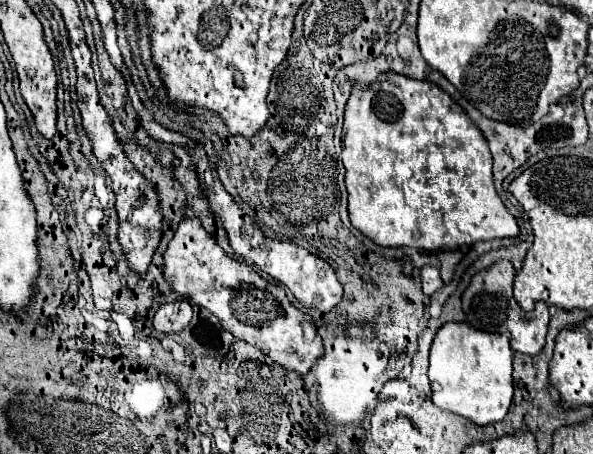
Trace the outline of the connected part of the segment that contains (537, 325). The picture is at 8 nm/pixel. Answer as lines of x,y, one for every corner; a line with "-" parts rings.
500,260
492,264
490,268
478,272
468,290
462,294
462,306
466,312
466,322
478,330
484,332
504,332
508,330
512,334
512,350
518,350
522,354
538,354
544,346
550,310
544,302
538,302
532,312
524,312
512,294
512,280
514,280
514,266
510,260

